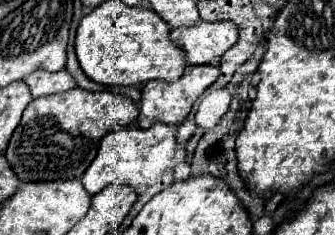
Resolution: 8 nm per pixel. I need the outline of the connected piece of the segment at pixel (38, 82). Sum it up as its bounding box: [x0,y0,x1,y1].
[24,70,76,98]

